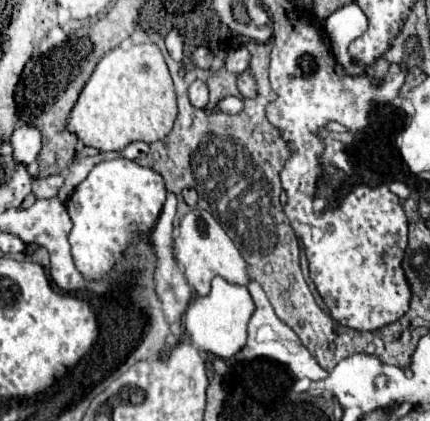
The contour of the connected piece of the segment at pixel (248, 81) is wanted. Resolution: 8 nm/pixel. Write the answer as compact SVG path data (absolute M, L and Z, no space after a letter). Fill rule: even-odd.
M245 69L243 73L237 75L237 87L243 95L255 95L255 77L249 75L249 69Z

